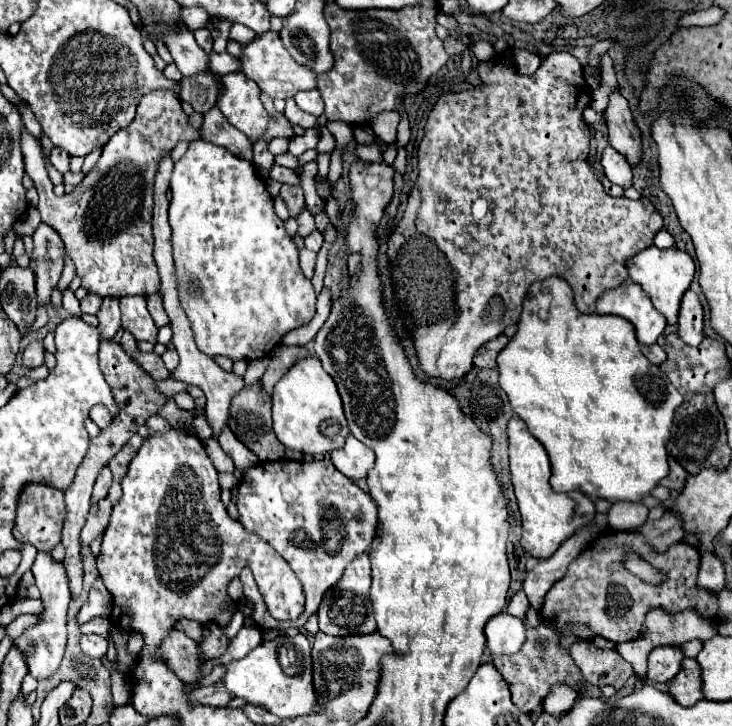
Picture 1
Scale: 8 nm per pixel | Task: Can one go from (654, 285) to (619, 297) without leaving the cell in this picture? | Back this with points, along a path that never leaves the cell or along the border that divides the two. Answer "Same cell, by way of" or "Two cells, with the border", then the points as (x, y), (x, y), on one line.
Two cells, with the border (629, 280), (639, 284), (643, 291), (648, 293), (652, 304), (665, 316), (667, 324)

